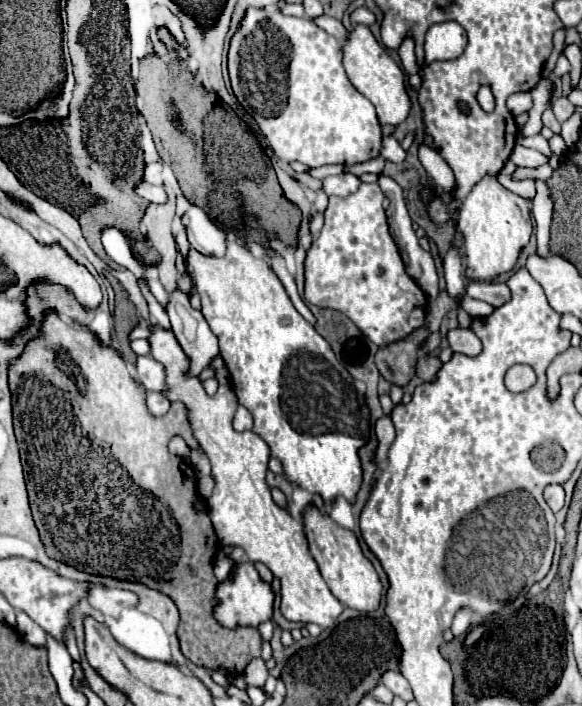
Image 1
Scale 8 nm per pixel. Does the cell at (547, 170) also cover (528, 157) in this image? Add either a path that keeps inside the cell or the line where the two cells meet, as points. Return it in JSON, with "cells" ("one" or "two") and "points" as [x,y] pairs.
{"cells":"two","points":[[516,168],[524,167],[529,169],[536,169],[541,165],[548,164]]}

